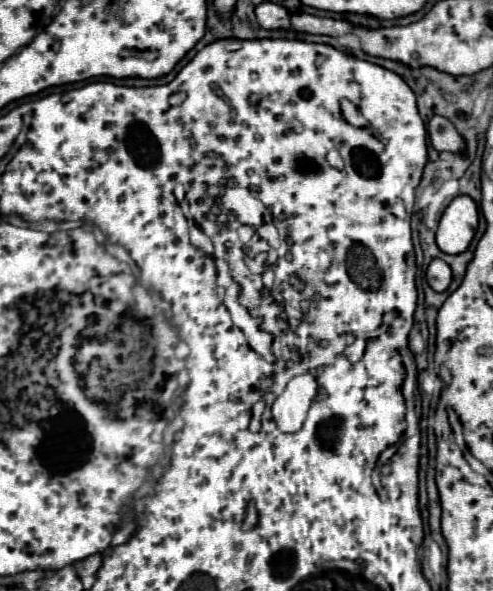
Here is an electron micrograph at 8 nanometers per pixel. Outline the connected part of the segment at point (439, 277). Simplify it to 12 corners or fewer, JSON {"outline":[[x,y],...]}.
{"outline":[[434,258],[426,270],[426,280],[436,292],[450,286],[450,266]]}

